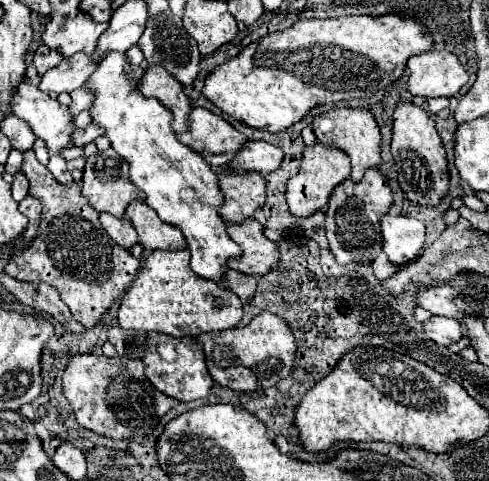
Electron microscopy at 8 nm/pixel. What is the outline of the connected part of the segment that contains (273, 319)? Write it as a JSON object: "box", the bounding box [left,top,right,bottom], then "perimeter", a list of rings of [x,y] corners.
{"box":[198,313,296,391],"perimeter":[[[272,313],[256,315],[246,327],[234,327],[216,333],[202,333],[198,343],[204,349],[208,373],[214,383],[232,391],[256,391],[268,389],[286,379],[292,371],[296,343],[290,327],[284,319]]]}

